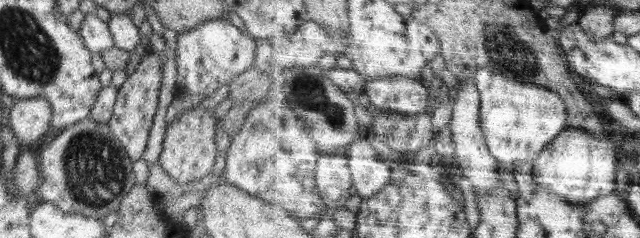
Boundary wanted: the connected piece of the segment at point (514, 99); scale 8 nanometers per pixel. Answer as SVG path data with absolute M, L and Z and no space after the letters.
M482 68L476 75L481 93L482 127L494 157L504 163L528 162L537 157L569 127L565 99L549 87L522 83L504 74Z

